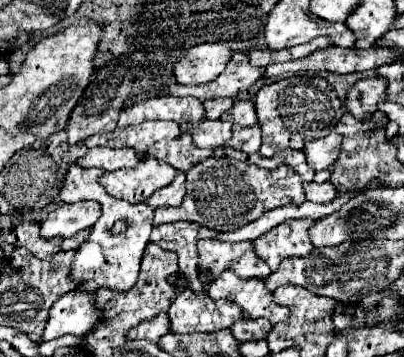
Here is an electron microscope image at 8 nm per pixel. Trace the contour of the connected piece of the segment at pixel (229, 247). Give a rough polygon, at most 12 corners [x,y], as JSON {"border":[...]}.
{"border":[[200,239],[198,267],[266,279],[270,267],[250,241]]}

